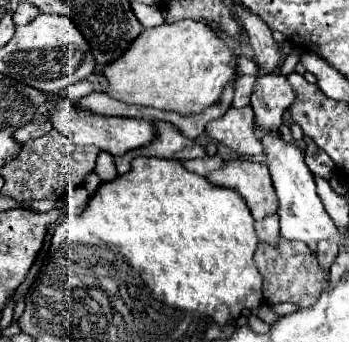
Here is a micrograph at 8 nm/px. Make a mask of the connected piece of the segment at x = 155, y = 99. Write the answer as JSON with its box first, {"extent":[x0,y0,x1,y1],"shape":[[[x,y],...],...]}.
{"extent":[103,19,237,115],"shape":[[[181,19],[153,29],[143,29],[131,49],[107,65],[103,75],[109,81],[107,93],[113,99],[191,115],[219,101],[223,89],[237,73],[235,59],[237,57],[213,25],[205,21]]]}

